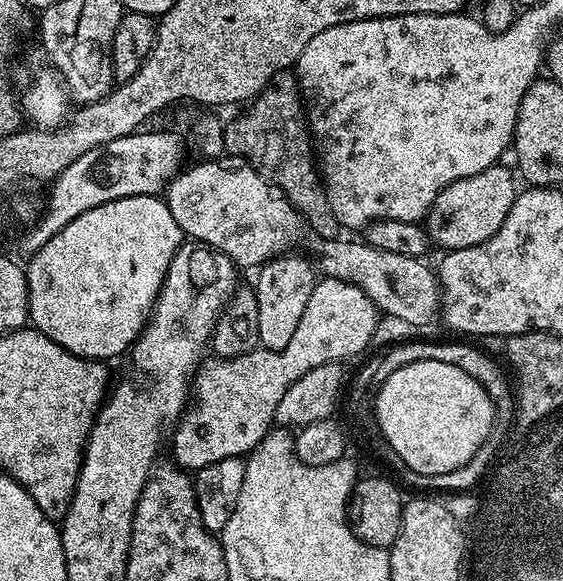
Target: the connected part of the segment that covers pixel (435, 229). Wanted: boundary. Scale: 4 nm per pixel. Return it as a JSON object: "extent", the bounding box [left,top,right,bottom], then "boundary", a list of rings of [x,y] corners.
{"extent":[423,162,519,252],"boundary":[[[498,162],[479,174],[459,178],[437,195],[423,221],[423,227],[436,247],[438,244],[441,250],[454,252],[467,246],[479,246],[479,242],[487,242],[487,238],[491,238],[499,226],[503,226],[519,191],[514,169],[504,168],[503,165]]]}

